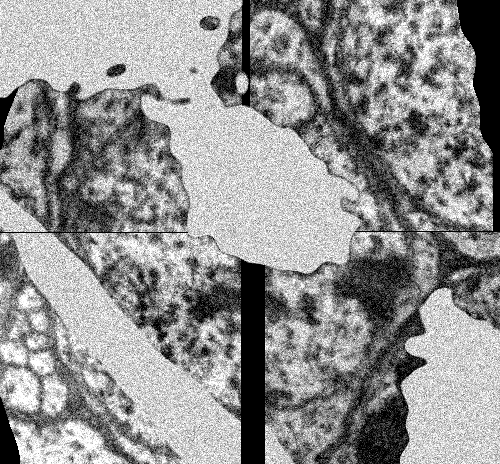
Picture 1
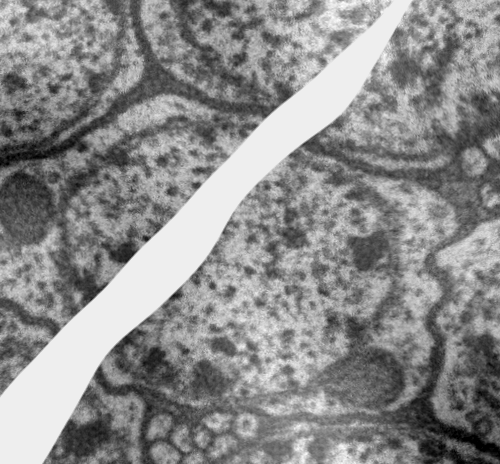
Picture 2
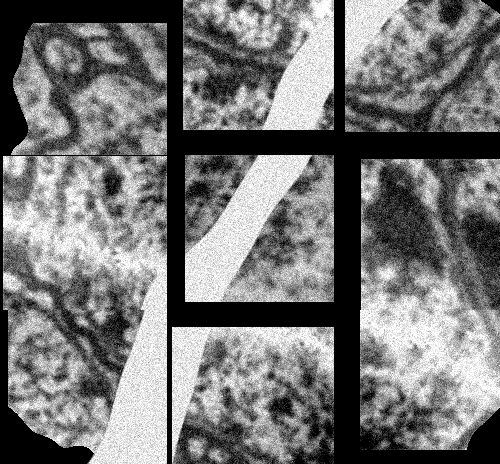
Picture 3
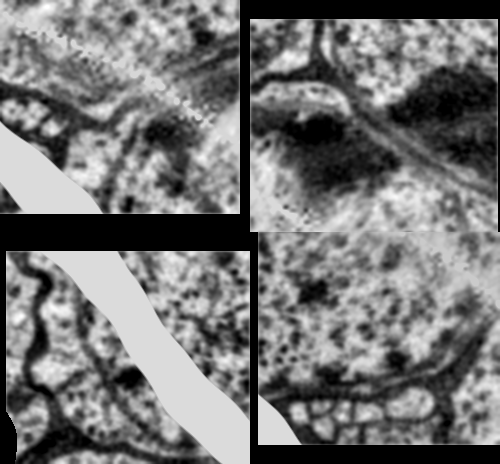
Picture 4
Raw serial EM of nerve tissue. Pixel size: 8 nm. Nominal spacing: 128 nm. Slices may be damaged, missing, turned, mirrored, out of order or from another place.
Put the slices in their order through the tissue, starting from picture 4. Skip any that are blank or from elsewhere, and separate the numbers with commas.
4, 3, 1, 2

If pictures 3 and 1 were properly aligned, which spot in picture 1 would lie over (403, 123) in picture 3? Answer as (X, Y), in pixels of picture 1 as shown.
(447, 248)

